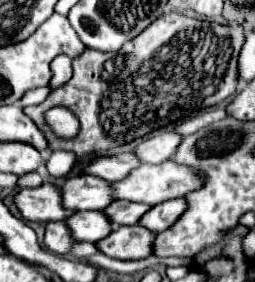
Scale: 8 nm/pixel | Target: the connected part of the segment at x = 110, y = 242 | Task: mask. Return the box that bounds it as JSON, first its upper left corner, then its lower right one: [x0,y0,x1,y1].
[96,225,154,261]

